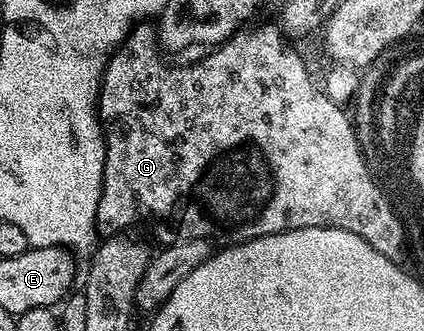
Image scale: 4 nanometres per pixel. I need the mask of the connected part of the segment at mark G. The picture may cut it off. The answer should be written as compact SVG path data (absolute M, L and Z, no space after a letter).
M144 21L135 24L131 32L123 38L119 48L107 59L103 78L99 81L99 124L103 127L105 141L105 169L101 201L97 205L96 224L107 233L123 233L130 223L139 223L151 218L155 235L160 244L177 243L181 239L198 239L206 236L207 219L217 230L227 230L231 243L244 243L262 235L276 235L282 231L296 231L298 227L336 227L349 233L357 233L361 241L373 245L381 257L398 260L405 251L405 232L402 220L397 216L390 200L372 176L371 169L359 150L359 138L355 136L353 119L350 114L343 115L344 108L333 102L321 90L320 84L311 80L307 63L294 51L292 44L278 26L259 23L256 27L244 26L229 36L218 47L208 50L204 59L196 61L192 67L170 67L161 54L159 37L154 26Z

